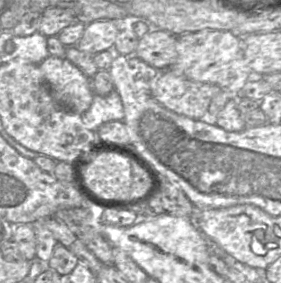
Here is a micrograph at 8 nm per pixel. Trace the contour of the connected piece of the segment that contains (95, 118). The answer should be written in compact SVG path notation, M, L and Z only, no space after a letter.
M114 90L107 95L95 94L89 109L82 115L86 128L95 131L110 121L121 121L124 109L119 94Z

